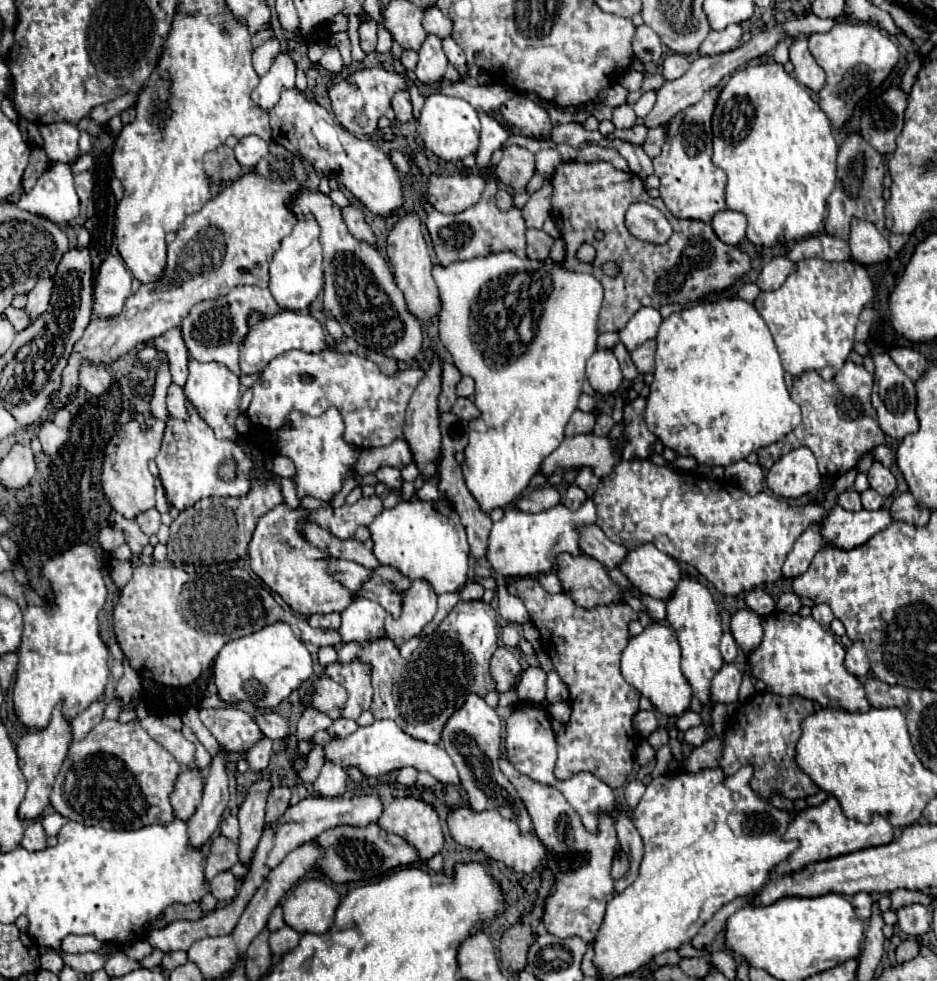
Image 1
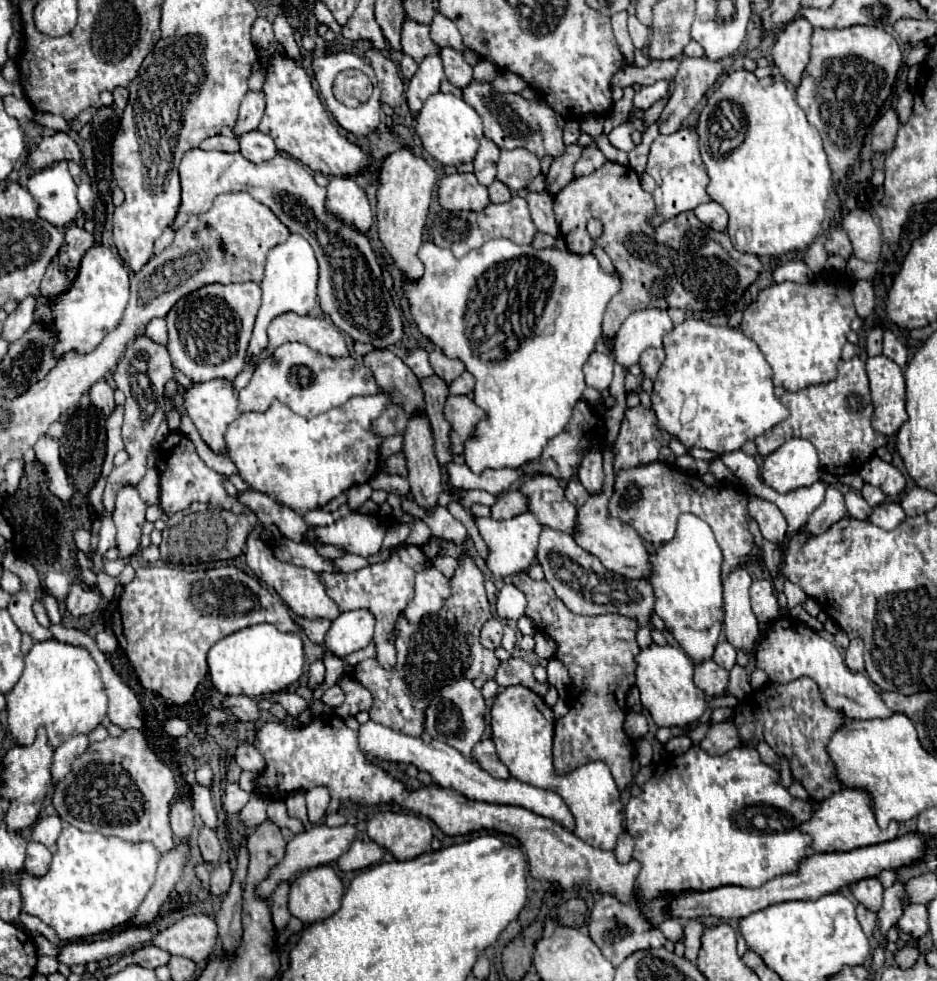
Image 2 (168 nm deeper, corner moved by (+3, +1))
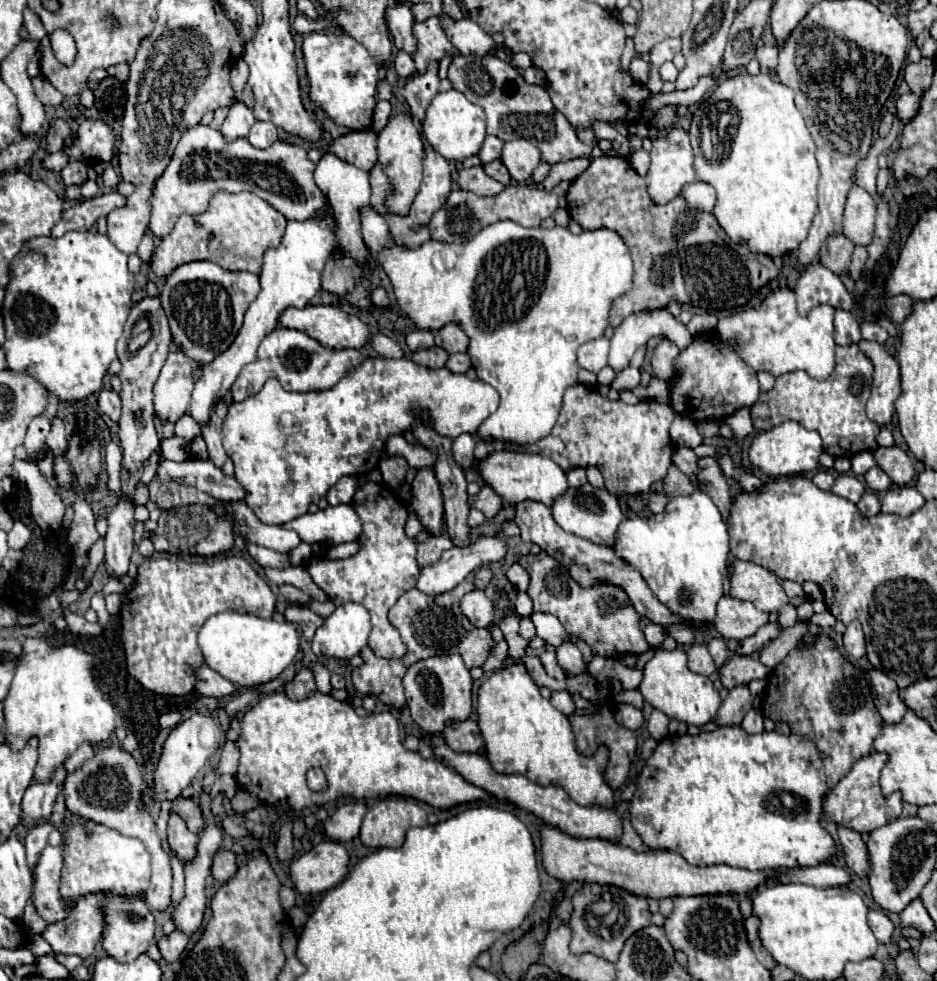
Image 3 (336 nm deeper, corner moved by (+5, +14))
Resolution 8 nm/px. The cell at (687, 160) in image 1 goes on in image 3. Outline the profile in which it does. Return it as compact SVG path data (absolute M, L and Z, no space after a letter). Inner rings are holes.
M674 127L666 135L660 135L658 139L654 139L650 159L652 159L652 163L646 173L646 187L648 187L652 201L656 201L658 205L666 205L668 201L672 201L674 197L678 197L682 193L684 185L698 181L696 169L694 169L692 145L688 141L688 133L682 127Z

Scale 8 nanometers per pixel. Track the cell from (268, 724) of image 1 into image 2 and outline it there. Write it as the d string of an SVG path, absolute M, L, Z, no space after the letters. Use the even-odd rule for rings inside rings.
M226 696L222 700L222 708L232 712L240 722L254 722L258 718L256 702L248 696Z

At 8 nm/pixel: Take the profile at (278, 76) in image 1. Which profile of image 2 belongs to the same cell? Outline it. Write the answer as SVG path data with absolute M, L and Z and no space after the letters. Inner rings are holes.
M248 92L242 106L240 106L240 114L238 120L232 128L234 136L242 136L246 132L252 132L258 128L260 118L264 114L264 102L262 102L262 92Z

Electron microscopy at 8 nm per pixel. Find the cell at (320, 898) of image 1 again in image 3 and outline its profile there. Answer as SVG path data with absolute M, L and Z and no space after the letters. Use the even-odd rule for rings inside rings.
M322 841L290 865L290 879L298 893L316 895L336 887L348 873L348 853L342 843Z

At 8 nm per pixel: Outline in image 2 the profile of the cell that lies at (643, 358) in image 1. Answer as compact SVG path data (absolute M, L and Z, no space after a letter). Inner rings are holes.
M650 348L650 350L646 350L646 352L642 354L642 358L640 358L642 372L644 372L650 380L656 380L658 370L660 370L664 358L666 358L666 354L664 354L662 348Z

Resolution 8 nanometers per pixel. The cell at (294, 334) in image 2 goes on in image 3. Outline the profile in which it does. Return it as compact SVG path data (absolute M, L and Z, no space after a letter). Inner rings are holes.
M306 305L304 309L296 309L296 307L288 307L282 311L282 315L278 317L278 325L280 327L286 327L286 329L298 329L298 331L304 331L308 333L312 339L316 339L318 343L322 343L324 347L330 347L330 349L360 349L370 333L368 333L368 327L358 319L358 317L352 317L336 307L330 307L330 305Z

